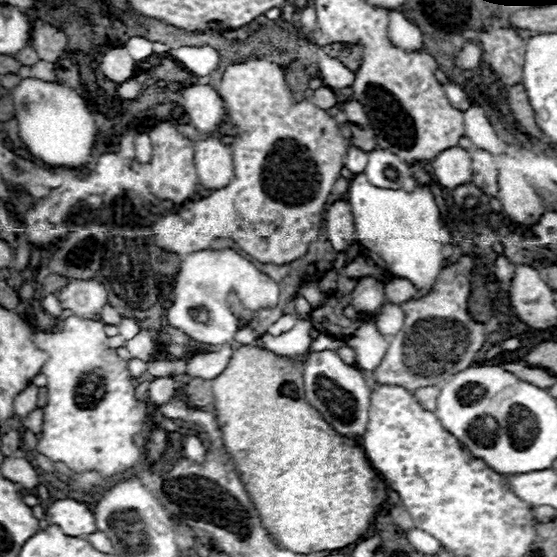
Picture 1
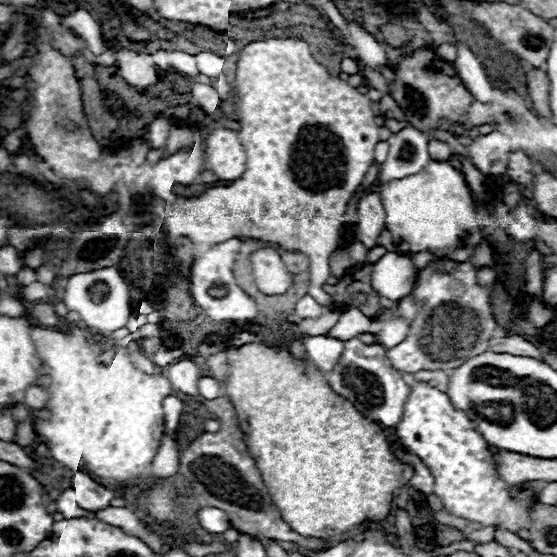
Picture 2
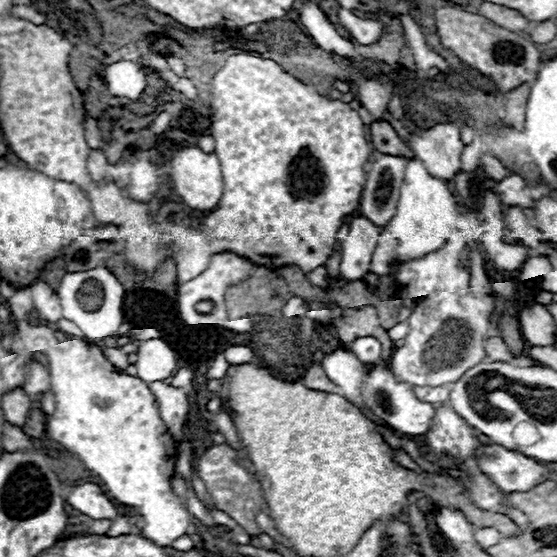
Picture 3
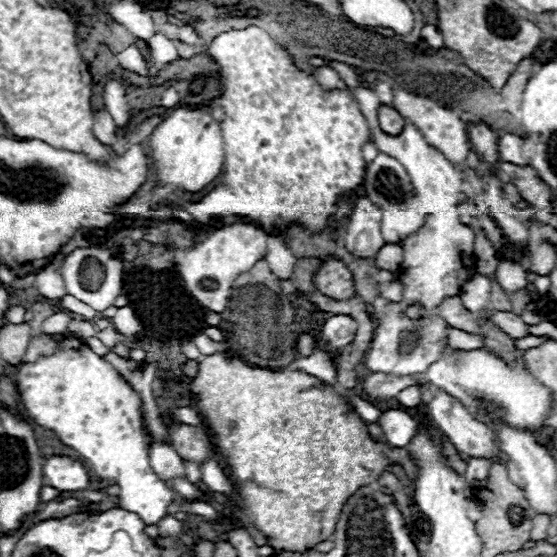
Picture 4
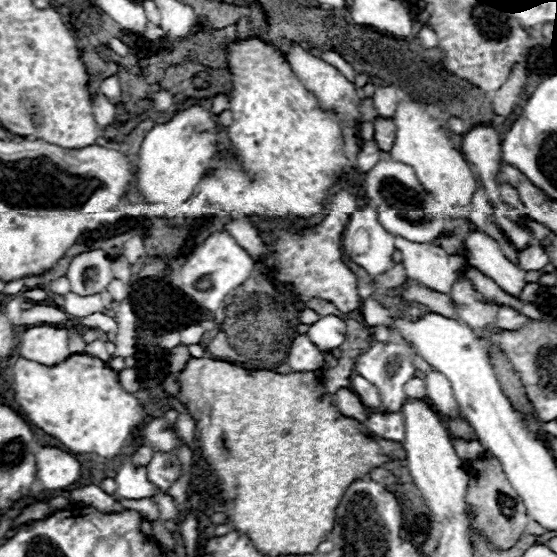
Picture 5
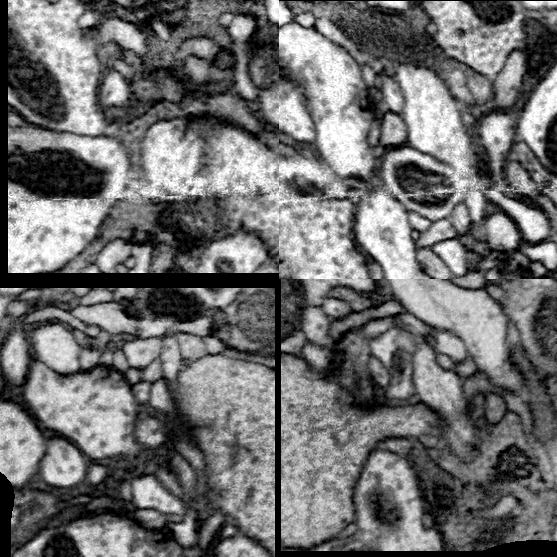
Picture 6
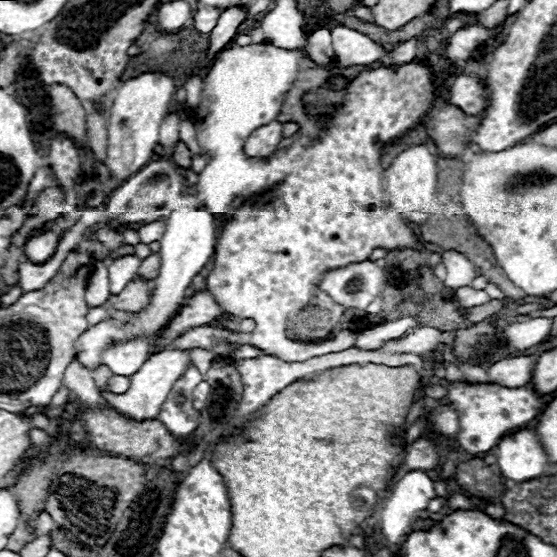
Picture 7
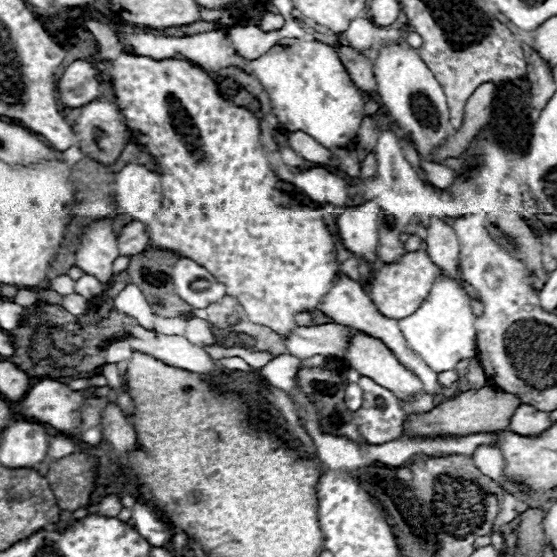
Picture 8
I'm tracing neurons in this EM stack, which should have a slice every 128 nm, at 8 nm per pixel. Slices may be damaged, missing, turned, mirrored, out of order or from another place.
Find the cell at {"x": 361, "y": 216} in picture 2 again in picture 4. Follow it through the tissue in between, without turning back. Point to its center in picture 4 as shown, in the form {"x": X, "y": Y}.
{"x": 365, "y": 220}

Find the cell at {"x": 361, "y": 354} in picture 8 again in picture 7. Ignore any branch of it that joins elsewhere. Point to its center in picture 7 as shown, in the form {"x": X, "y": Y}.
{"x": 148, "y": 389}

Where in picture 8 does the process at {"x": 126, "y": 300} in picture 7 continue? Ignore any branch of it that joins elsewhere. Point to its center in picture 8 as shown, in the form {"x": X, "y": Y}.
{"x": 399, "y": 290}

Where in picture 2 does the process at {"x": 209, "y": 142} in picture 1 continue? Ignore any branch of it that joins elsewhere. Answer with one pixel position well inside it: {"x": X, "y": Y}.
{"x": 225, "y": 153}

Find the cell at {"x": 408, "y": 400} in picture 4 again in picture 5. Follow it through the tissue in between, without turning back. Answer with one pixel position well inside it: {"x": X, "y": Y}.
{"x": 415, "y": 389}

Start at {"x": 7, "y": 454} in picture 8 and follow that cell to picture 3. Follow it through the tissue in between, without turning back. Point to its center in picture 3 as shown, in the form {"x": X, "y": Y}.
{"x": 90, "y": 499}

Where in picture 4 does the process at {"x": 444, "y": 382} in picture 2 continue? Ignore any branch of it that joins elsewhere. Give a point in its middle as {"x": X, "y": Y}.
{"x": 381, "y": 386}

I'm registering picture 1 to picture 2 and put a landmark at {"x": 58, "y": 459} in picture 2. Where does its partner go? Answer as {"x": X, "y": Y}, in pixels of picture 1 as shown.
{"x": 39, "y": 458}

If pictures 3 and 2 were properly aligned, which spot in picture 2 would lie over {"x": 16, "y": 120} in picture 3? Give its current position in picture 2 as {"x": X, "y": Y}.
{"x": 26, "y": 113}

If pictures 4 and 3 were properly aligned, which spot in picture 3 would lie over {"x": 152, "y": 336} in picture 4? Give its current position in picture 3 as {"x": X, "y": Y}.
{"x": 170, "y": 355}

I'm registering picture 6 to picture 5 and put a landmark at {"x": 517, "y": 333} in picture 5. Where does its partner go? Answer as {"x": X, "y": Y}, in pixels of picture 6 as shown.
{"x": 534, "y": 304}

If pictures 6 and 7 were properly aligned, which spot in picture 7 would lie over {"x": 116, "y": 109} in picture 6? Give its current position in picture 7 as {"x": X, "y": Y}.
{"x": 456, "y": 123}

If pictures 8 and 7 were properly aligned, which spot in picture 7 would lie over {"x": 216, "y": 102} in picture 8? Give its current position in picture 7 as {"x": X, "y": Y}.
{"x": 340, "y": 102}

